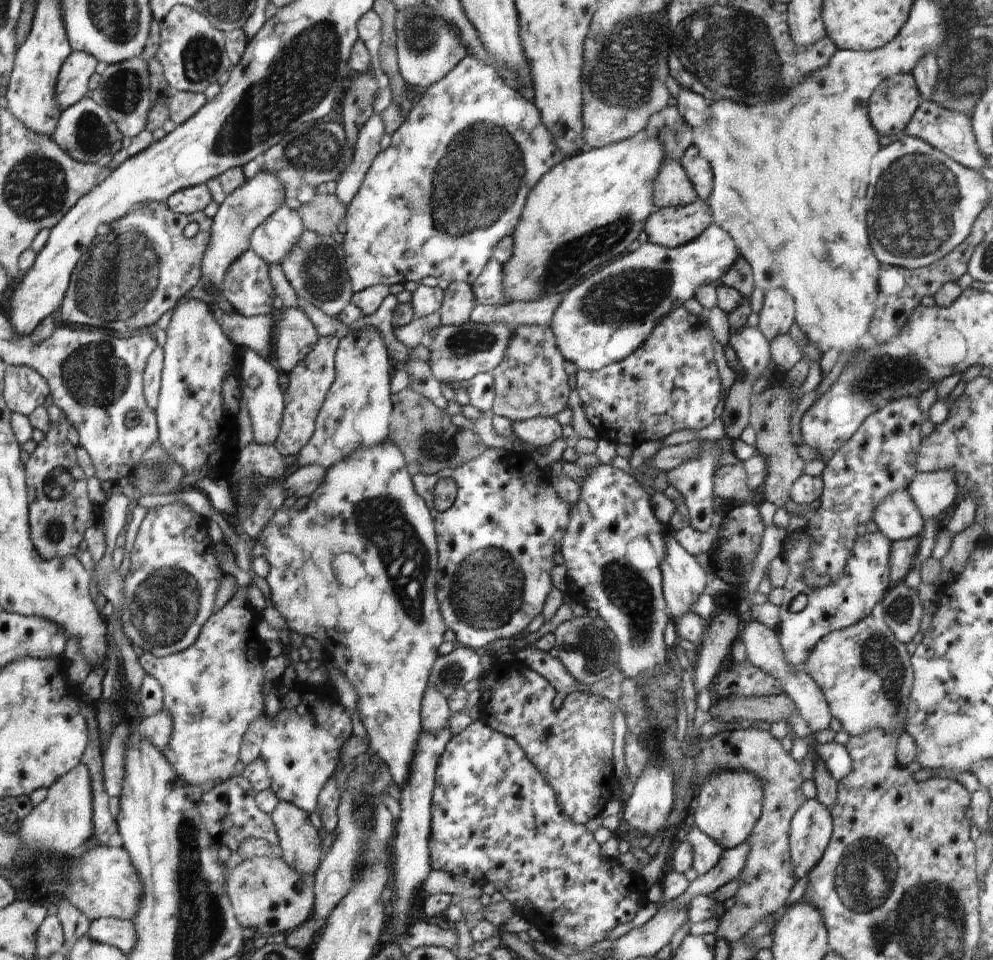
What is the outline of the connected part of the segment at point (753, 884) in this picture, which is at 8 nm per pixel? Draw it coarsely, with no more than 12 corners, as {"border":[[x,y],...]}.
{"border":[[770,731],[700,740],[691,786],[754,773],[761,817],[715,936],[730,944],[785,905],[801,765]]}

